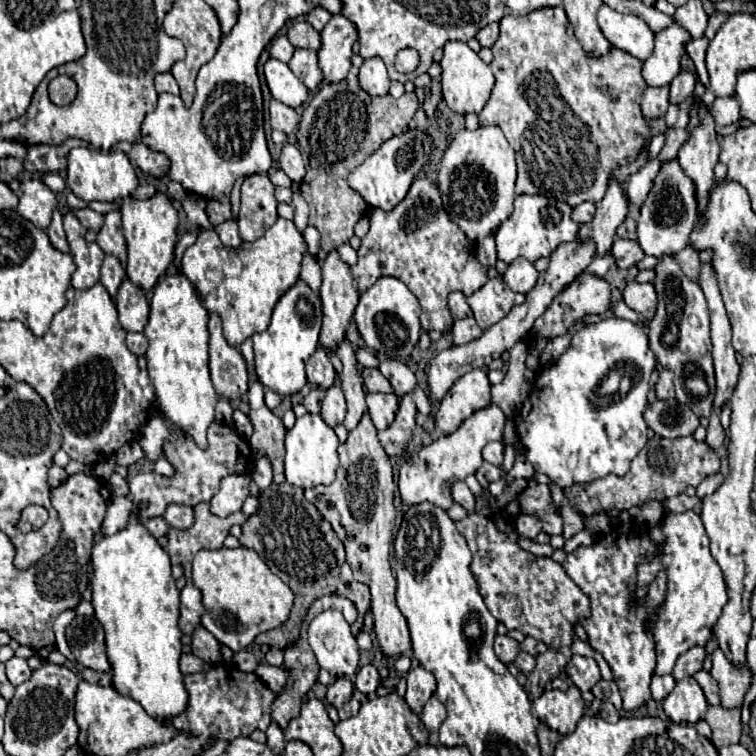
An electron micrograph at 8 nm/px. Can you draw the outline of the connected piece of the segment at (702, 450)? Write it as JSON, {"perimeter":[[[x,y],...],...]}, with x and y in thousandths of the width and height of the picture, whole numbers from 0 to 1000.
{"perimeter":[[[917,577],[906,579],[861,579],[856,590],[837,606],[835,619],[827,630],[806,627],[800,632],[790,632],[776,640],[758,640],[745,646],[745,653],[753,669],[771,680],[798,680],[808,672],[832,675],[837,669],[848,669],[856,661],[880,661],[906,651],[909,643],[922,643],[930,632],[951,624],[951,606],[948,601],[933,587],[922,585]]]}

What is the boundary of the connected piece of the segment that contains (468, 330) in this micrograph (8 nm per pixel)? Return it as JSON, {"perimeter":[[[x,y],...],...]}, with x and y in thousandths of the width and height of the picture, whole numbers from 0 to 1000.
{"perimeter":[[[620,418],[620,421],[612,421],[612,423],[604,423],[599,429],[599,455],[602,458],[610,458],[610,455],[618,455],[628,447],[634,447],[639,442],[639,437],[631,431],[628,421]]]}

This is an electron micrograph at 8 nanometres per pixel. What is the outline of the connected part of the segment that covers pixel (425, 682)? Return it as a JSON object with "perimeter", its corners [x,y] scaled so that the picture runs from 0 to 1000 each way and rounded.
{"perimeter":[[[544,884],[538,892],[538,915],[536,915],[536,929],[538,934],[549,942],[557,944],[560,931],[573,921],[575,915],[575,897],[570,889],[562,884]]]}

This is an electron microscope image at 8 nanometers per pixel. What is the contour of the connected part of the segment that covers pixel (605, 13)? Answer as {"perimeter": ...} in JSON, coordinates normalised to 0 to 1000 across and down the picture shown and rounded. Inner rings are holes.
{"perimeter":[[[798,5],[790,16],[790,32],[811,63],[824,66],[843,79],[856,79],[858,69],[864,69],[864,42],[848,24],[819,19]]]}

